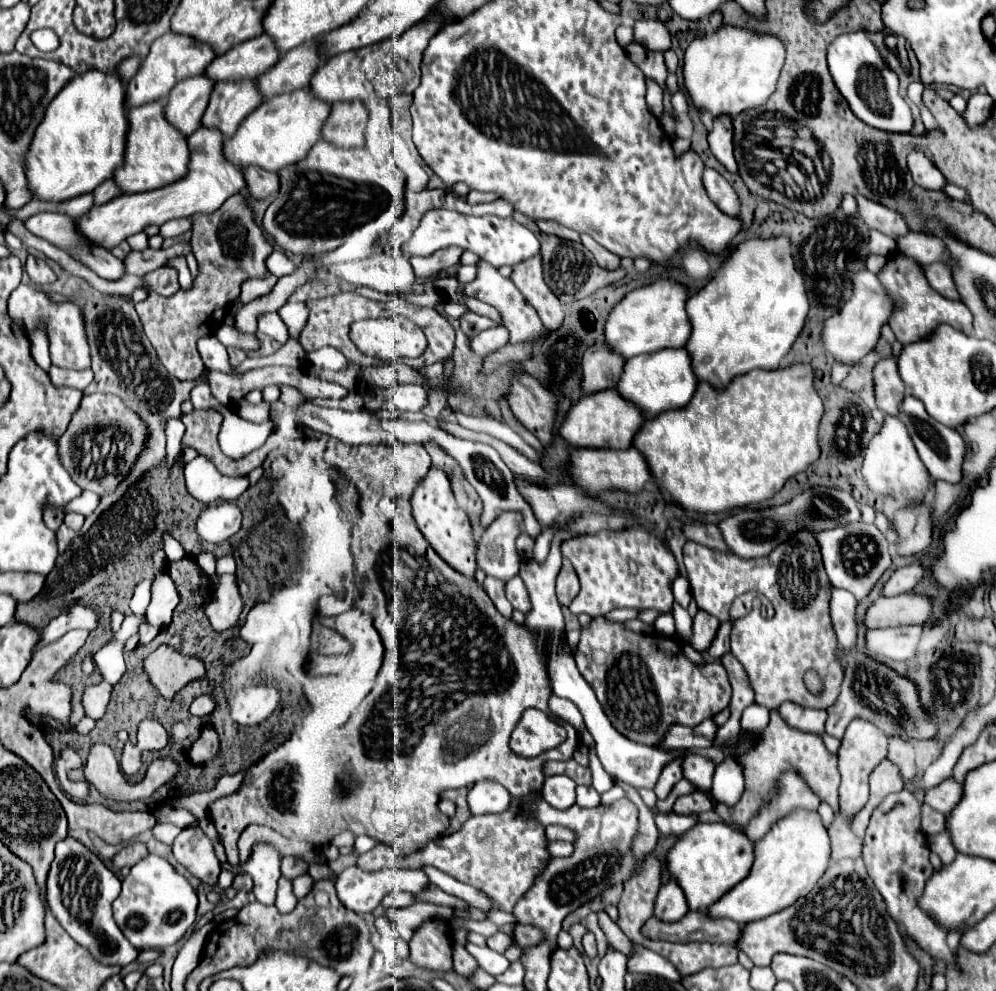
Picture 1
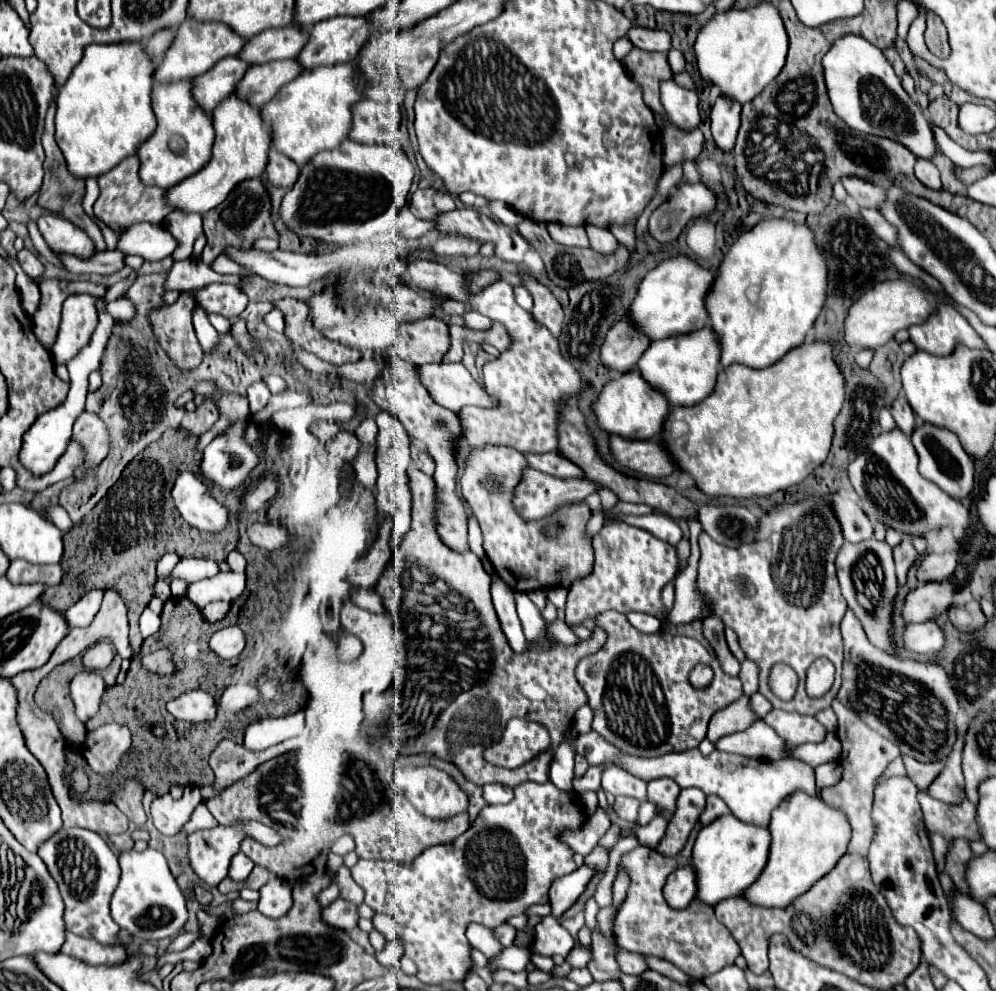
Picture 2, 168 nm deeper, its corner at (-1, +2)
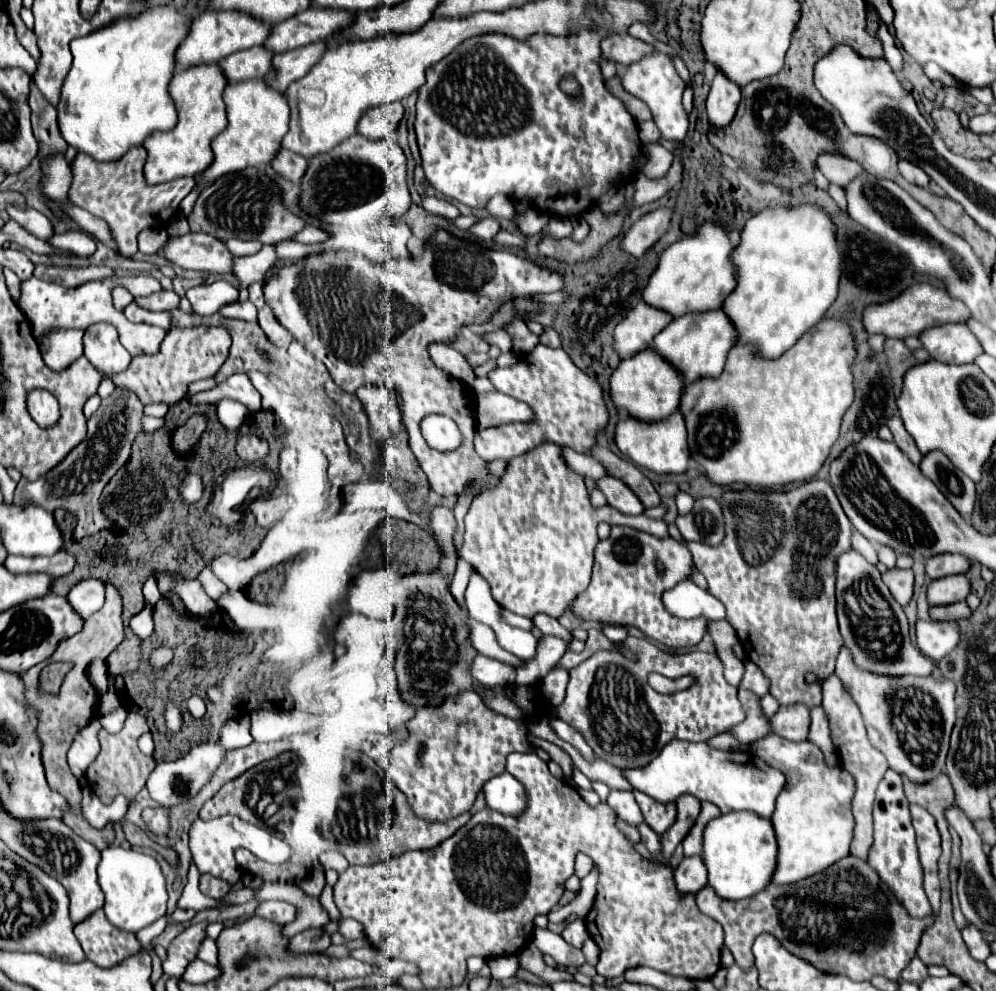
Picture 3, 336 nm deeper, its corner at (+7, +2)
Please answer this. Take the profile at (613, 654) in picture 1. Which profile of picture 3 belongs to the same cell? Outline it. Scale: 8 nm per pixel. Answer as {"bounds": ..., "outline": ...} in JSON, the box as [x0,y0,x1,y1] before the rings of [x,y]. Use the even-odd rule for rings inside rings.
{"bounds":[558,638,746,770],"outline":[[[626,638],[622,646],[636,652],[638,662],[630,662],[618,652],[596,652],[570,670],[566,698],[558,706],[558,718],[576,728],[594,754],[612,766],[620,770],[642,768],[672,738],[708,742],[716,734],[730,732],[746,716],[738,702],[738,690],[724,680],[722,662],[716,654],[688,652],[670,656],[644,638]],[[650,672],[666,678],[692,676],[694,684],[684,692],[664,696],[646,684]]]}

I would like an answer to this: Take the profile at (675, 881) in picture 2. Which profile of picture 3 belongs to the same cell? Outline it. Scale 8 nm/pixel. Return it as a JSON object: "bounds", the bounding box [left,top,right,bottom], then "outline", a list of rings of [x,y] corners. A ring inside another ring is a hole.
{"bounds":[674,856,706,894],"outline":[[[690,856],[680,862],[680,866],[674,870],[674,880],[680,894],[696,894],[700,888],[704,888],[706,882],[706,864],[700,856]]]}

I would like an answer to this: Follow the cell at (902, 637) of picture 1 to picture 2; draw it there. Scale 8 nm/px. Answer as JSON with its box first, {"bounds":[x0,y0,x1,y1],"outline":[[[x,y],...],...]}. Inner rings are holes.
{"bounds":[904,620,942,654],"outline":[[[934,620],[904,628],[904,646],[912,654],[936,654],[942,648],[942,630]]]}

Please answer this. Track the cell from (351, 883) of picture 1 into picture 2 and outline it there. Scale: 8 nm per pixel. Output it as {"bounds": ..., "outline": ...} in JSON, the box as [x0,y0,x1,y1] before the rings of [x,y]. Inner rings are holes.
{"bounds":[322,896,358,930],"outline":[[[338,896],[330,906],[324,908],[322,918],[330,926],[336,926],[342,930],[352,930],[358,924],[358,906],[354,902],[344,900],[342,896]]]}

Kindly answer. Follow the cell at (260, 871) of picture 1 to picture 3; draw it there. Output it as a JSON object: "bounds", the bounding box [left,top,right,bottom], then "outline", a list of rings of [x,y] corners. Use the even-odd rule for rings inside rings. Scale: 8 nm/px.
{"bounds":[256,900,298,926],"outline":[[[268,900],[268,902],[262,902],[260,908],[256,910],[258,916],[266,918],[266,920],[272,920],[276,924],[282,924],[286,926],[288,922],[292,922],[298,914],[296,906],[294,904],[288,904],[288,902],[280,902],[280,900]]]}

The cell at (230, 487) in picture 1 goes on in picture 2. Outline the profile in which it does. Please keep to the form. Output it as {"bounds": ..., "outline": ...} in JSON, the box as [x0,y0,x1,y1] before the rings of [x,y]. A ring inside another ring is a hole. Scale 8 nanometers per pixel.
{"bounds":[202,424,258,492],"outline":[[[234,424],[226,430],[224,436],[214,438],[202,456],[202,474],[206,480],[214,482],[222,492],[232,492],[244,486],[250,472],[258,466],[258,456],[242,440],[246,424]],[[230,454],[236,454],[244,460],[238,468],[230,466]]]}

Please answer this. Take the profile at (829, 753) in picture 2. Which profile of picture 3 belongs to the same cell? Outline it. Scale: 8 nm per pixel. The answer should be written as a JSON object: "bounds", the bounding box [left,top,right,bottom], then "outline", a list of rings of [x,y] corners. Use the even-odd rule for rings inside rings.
{"bounds":[750,734,854,884],"outline":[[[770,734],[762,740],[750,744],[750,752],[756,754],[766,764],[778,768],[786,776],[786,788],[780,792],[776,800],[776,810],[772,814],[772,824],[778,838],[778,866],[774,872],[774,884],[792,884],[804,880],[816,872],[826,870],[834,862],[846,858],[850,854],[850,842],[854,836],[854,816],[852,816],[852,798],[854,798],[854,780],[852,776],[836,764],[834,768],[826,764],[822,752],[808,740],[790,742],[776,734]]]}

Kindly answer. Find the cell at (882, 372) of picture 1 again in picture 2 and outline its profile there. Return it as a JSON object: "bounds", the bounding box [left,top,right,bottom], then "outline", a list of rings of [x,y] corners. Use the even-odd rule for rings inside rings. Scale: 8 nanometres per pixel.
{"bounds":[890,394,916,434],"outline":[[[898,394],[898,398],[892,402],[890,412],[892,412],[894,420],[896,420],[896,426],[898,426],[902,432],[910,434],[910,432],[914,430],[914,426],[916,426],[916,416],[914,416],[914,410],[910,410],[910,404],[906,402],[906,398],[904,398],[902,394]]]}

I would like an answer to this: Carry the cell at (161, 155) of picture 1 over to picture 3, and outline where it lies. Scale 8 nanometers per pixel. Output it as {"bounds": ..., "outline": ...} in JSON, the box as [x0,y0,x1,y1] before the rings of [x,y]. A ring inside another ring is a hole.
{"bounds":[144,64,228,184],"outline":[[[198,64],[190,68],[180,68],[170,82],[170,96],[178,106],[178,124],[168,132],[154,132],[146,138],[144,146],[148,150],[148,160],[144,166],[144,174],[148,184],[170,182],[180,176],[194,176],[204,172],[212,160],[212,138],[218,136],[226,124],[226,104],[222,100],[224,88],[228,80],[218,64]]]}

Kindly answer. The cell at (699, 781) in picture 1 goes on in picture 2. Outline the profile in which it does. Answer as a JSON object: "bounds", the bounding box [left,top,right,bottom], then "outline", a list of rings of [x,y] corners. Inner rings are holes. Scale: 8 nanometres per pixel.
{"bounds":[576,732,816,826],"outline":[[[588,732],[582,734],[576,740],[576,752],[582,754],[590,766],[602,764],[606,760],[614,760],[618,766],[628,770],[630,774],[642,778],[642,780],[652,780],[660,776],[672,778],[680,788],[700,788],[704,794],[718,794],[732,810],[732,814],[754,826],[768,826],[770,822],[770,812],[790,794],[802,790],[810,796],[816,796],[816,780],[814,780],[814,768],[806,766],[806,762],[786,762],[784,760],[760,760],[760,758],[746,758],[746,756],[736,756],[736,754],[726,754],[714,750],[708,756],[702,756],[698,748],[686,750],[686,752],[674,752],[674,754],[664,754],[658,758],[634,758],[628,754],[620,754],[614,746],[610,746],[600,734]]]}

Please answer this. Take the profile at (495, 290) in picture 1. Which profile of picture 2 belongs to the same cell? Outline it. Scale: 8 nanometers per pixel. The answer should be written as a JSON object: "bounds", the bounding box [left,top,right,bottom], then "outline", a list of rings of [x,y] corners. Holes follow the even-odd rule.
{"bounds":[414,259,580,454],"outline":[[[425,259],[422,278],[414,283],[425,290],[470,304],[476,312],[504,324],[510,334],[510,348],[502,352],[496,360],[484,364],[484,388],[492,398],[496,398],[496,406],[464,406],[458,412],[462,432],[468,438],[470,446],[476,448],[482,444],[504,444],[520,452],[532,454],[546,454],[556,450],[558,404],[568,394],[580,392],[580,374],[566,360],[562,360],[558,340],[550,334],[550,330],[536,322],[532,312],[524,310],[514,300],[512,286],[506,282],[494,282],[478,292],[470,292],[470,282],[466,274],[450,272],[444,264]]]}

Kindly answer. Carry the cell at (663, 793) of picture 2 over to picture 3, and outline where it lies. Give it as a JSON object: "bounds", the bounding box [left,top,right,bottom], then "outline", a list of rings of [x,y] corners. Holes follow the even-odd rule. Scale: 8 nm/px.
{"bounds":[634,790,676,836],"outline":[[[634,790],[634,796],[636,796],[636,802],[644,814],[644,822],[658,834],[662,836],[676,820],[676,804],[670,802],[670,804],[662,804],[662,802],[656,802],[654,798],[650,798],[648,794],[642,794],[638,790]]]}

